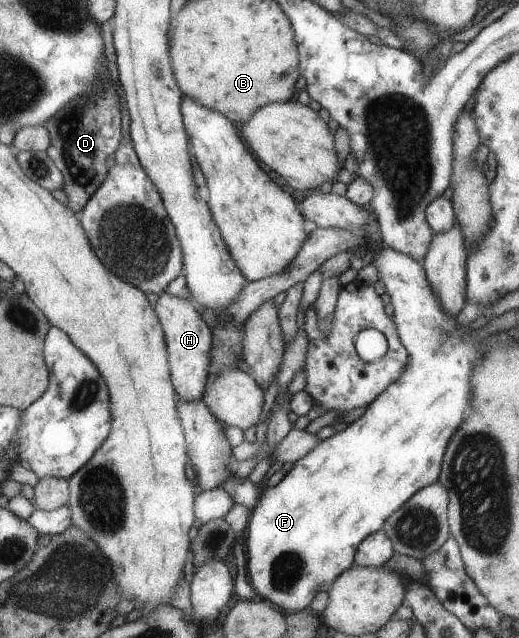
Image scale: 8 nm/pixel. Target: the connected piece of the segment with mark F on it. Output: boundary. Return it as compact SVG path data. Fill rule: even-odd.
M383 247L373 256L373 266L378 270L378 278L383 282L387 294L393 304L393 316L397 325L400 340L410 353L410 363L406 371L399 377L397 382L390 384L381 395L377 396L368 406L365 414L357 421L349 423L349 427L342 432L336 432L331 438L323 439L315 448L308 452L303 458L300 458L284 478L275 486L265 488L261 492L259 502L252 508L247 526L247 570L249 570L249 582L254 588L257 597L261 598L275 606L279 606L287 612L301 612L307 610L319 591L328 592L334 580L342 575L343 572L353 567L355 555L358 546L374 532L381 531L386 524L386 520L394 514L398 508L407 502L417 491L426 487L428 484L435 483L441 478L441 460L445 454L445 448L455 434L455 430L461 426L465 412L469 408L471 400L471 390L469 390L469 378L471 378L471 368L477 364L477 360L483 356L483 350L487 348L490 351L490 340L494 336L481 340L481 344L473 344L469 338L471 330L459 330L455 328L456 319L451 317L445 309L442 308L441 301L438 300L431 288L430 281L426 276L426 269L421 262L416 261L413 257L407 256L406 253L396 251L389 247Z

